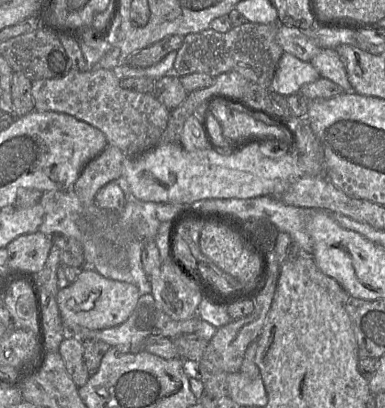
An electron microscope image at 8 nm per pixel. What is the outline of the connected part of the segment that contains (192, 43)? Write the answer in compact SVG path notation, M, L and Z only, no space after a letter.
M247 22L232 27L226 33L219 33L213 29L206 29L184 36L173 70L179 77L192 73L206 73L217 77L222 73L236 71L249 82L256 83L270 89L278 63L284 54L276 41L279 24L258 24Z

